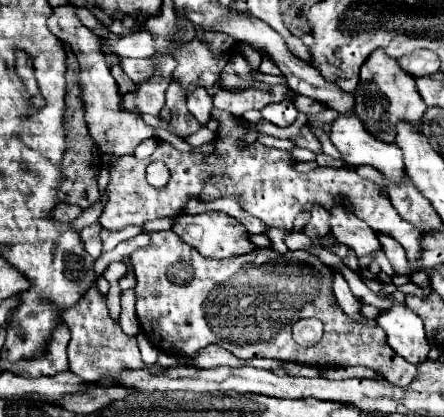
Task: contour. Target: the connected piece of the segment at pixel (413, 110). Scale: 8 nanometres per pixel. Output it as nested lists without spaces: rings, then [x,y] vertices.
[[[374,51],[374,55],[370,55],[370,59],[362,65],[360,83],[354,89],[354,99],[356,99],[358,119],[362,121],[366,131],[370,131],[370,135],[374,135],[376,139],[380,139],[384,143],[394,143],[396,123],[400,123],[400,121],[408,121],[414,127],[414,131],[420,133],[420,123],[422,123],[422,115],[426,111],[426,105],[422,103],[422,99],[414,87],[414,79],[410,75],[406,75],[398,67],[398,61],[390,59],[384,51]]]

